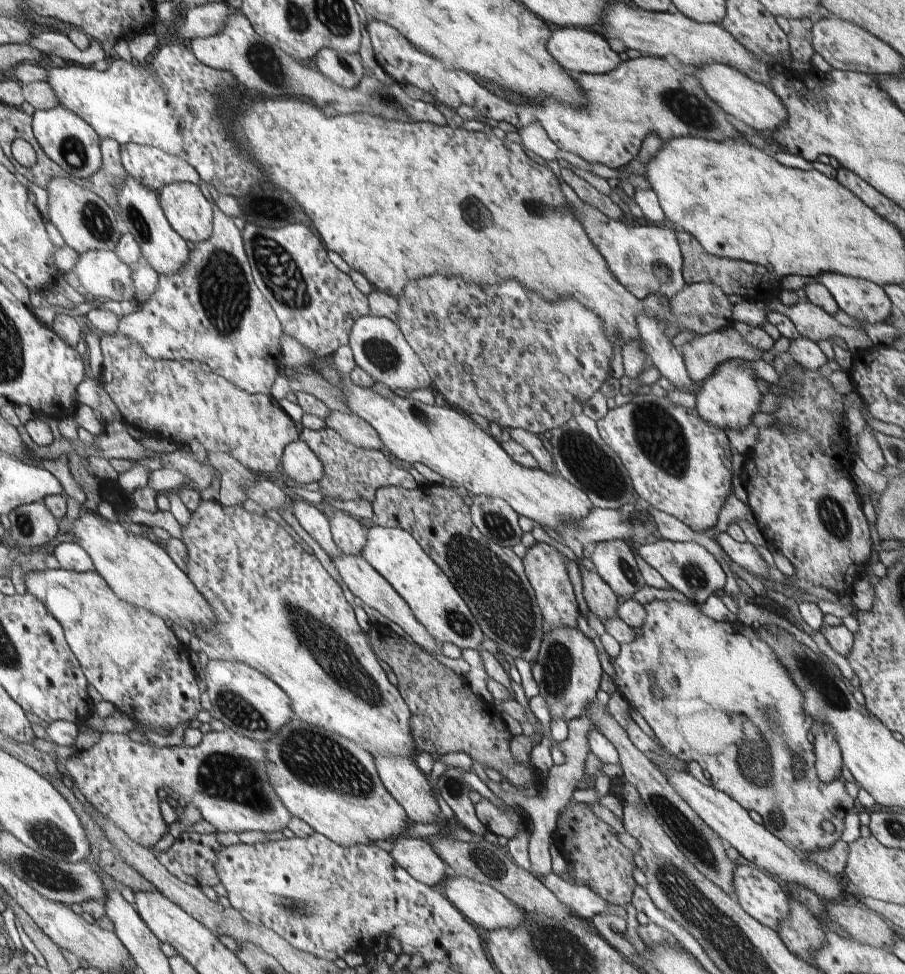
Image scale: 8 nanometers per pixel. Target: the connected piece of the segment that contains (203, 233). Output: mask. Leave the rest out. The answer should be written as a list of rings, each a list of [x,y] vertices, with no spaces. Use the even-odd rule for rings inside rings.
[[[172,182],[159,191],[169,224],[185,241],[204,242],[212,236],[212,204],[190,182]]]

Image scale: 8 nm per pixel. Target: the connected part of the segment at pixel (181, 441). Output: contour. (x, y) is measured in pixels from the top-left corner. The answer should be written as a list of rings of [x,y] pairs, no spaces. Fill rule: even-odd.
[[[101,334],[100,335],[100,347],[102,348],[102,355],[104,355],[104,363],[101,371],[101,378],[104,384],[104,390],[106,394],[112,398],[122,414],[122,419],[127,425],[136,426],[138,430],[144,430],[148,432],[149,436],[154,438],[166,439],[173,442],[176,447],[178,446],[189,446],[192,440],[200,442],[207,452],[224,452],[224,454],[230,454],[233,458],[236,458],[245,468],[248,468],[252,473],[258,475],[276,477],[280,469],[281,460],[284,456],[286,446],[290,445],[290,442],[296,442],[298,439],[298,430],[296,430],[296,424],[280,410],[280,406],[270,398],[270,396],[264,396],[264,394],[249,394],[240,387],[234,386],[229,380],[224,380],[220,376],[216,376],[214,372],[204,372],[198,364],[192,364],[192,361],[188,360],[168,360],[168,359],[154,359],[150,358],[138,342],[134,342],[132,338],[124,336],[124,334]]]

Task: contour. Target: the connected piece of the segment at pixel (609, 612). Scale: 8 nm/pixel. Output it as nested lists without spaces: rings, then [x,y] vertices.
[[[585,567],[580,569],[582,574],[582,586],[584,599],[588,608],[602,620],[617,618],[618,602],[620,599],[614,594],[614,590],[594,571],[589,571]]]

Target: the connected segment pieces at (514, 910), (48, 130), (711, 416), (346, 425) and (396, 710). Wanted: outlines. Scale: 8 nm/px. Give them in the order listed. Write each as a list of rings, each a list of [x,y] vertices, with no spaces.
[[[454,875],[453,878],[444,878],[440,888],[446,890],[446,896],[448,896],[450,903],[476,926],[484,927],[490,931],[498,930],[498,928],[518,928],[520,924],[524,924],[523,909],[507,900],[492,886],[476,882],[466,876]]]
[[[59,105],[49,110],[36,110],[31,117],[33,136],[38,140],[42,150],[46,152],[48,159],[58,164],[68,176],[84,179],[98,172],[98,168],[102,166],[102,140],[94,128],[89,126],[80,115]]]
[[[733,359],[716,367],[713,374],[702,383],[702,388],[693,396],[693,406],[700,412],[702,420],[716,428],[731,428],[745,432],[752,416],[759,412],[762,394],[756,386],[756,372],[744,359]]]
[[[330,410],[324,422],[327,428],[334,430],[342,439],[354,446],[360,446],[366,450],[382,450],[385,447],[376,430],[368,422],[350,412]]]
[[[203,499],[200,502],[200,506],[191,513],[188,525],[185,527],[182,526],[182,542],[186,546],[186,552],[188,552],[188,562],[186,562],[188,572],[185,573],[189,576],[190,582],[193,582],[194,586],[197,586],[198,592],[206,598],[206,602],[212,606],[212,612],[216,616],[216,624],[210,630],[204,630],[202,626],[194,624],[196,626],[194,628],[194,635],[199,640],[202,640],[204,644],[208,645],[208,652],[212,648],[214,650],[214,656],[220,656],[223,660],[242,662],[272,679],[277,686],[280,686],[288,694],[290,708],[294,706],[292,710],[293,716],[296,719],[320,726],[329,732],[340,734],[356,742],[360,747],[364,747],[373,756],[382,754],[382,756],[416,758],[419,751],[414,738],[412,738],[412,732],[410,732],[410,710],[408,704],[404,702],[405,698],[402,698],[400,692],[388,682],[386,672],[382,670],[380,662],[376,660],[376,656],[372,654],[372,650],[370,650],[370,646],[366,642],[366,634],[362,632],[362,628],[356,622],[356,616],[354,616],[352,606],[344,598],[344,592],[334,582],[334,578],[324,570],[324,566],[320,564],[320,560],[314,554],[306,552],[286,530],[282,530],[282,526],[278,522],[272,520],[272,517],[264,518],[264,516],[258,516],[258,514],[250,514],[250,512],[246,512],[242,508],[242,505],[222,506],[220,502]]]

